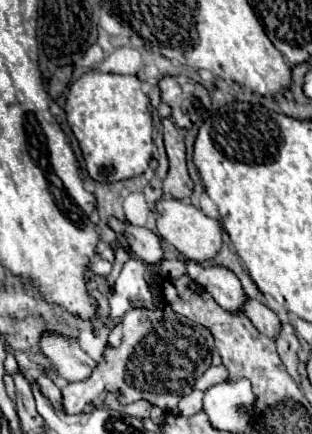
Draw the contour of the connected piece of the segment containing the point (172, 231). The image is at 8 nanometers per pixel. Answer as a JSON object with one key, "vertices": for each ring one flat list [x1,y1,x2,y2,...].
{"vertices":[[170,195,160,199,156,203,158,209,158,233,162,239,166,239,170,245,174,245,180,253,186,255,186,259,192,259,196,263,212,261,220,249,222,249,222,225,218,219,206,217,200,209,194,205,182,203]]}

